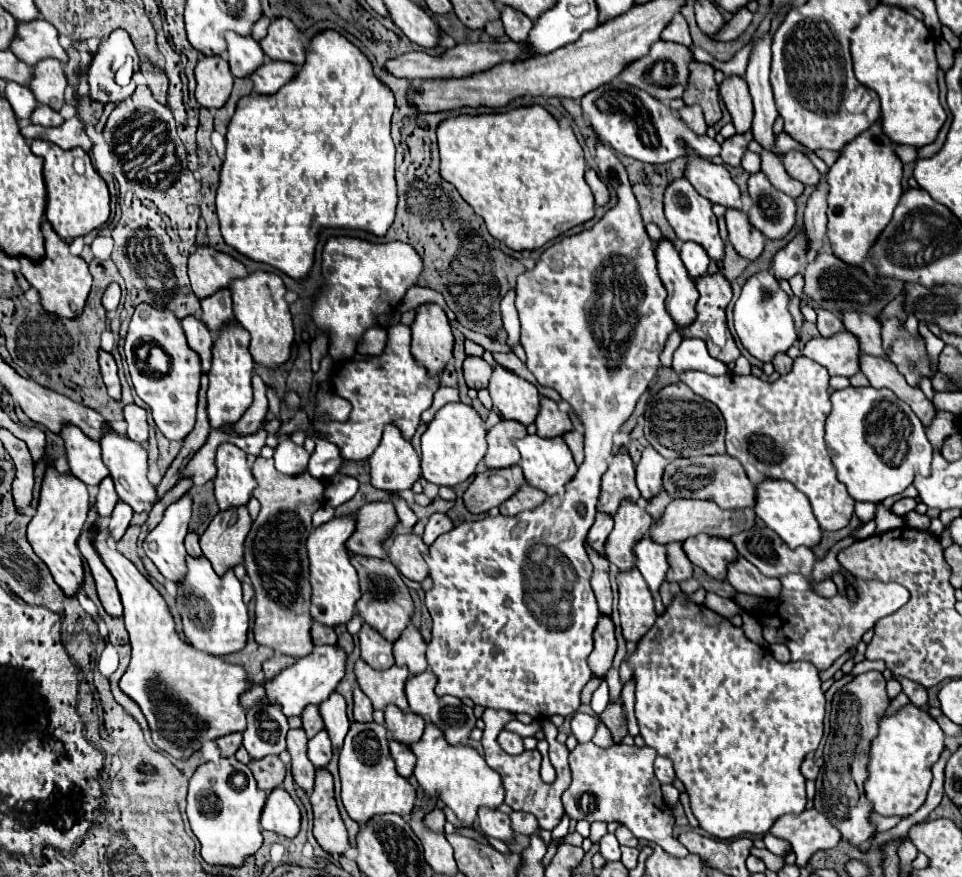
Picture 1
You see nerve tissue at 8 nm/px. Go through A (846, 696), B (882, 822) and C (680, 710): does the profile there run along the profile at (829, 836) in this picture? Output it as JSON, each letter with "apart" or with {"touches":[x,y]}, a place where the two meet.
{"A":{"touches":[830,822]},"B":"apart","C":{"touches":[785,814]}}

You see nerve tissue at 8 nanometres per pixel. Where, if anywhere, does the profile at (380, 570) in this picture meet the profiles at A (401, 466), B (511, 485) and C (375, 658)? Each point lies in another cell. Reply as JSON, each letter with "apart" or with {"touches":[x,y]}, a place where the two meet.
{"A":"apart","B":"apart","C":{"touches":[377,631]}}

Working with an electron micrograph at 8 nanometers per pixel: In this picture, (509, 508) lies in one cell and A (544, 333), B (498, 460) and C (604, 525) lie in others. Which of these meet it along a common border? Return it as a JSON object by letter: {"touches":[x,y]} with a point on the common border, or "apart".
{"A":{"touches":[524,510]},"B":"apart","C":"apart"}

